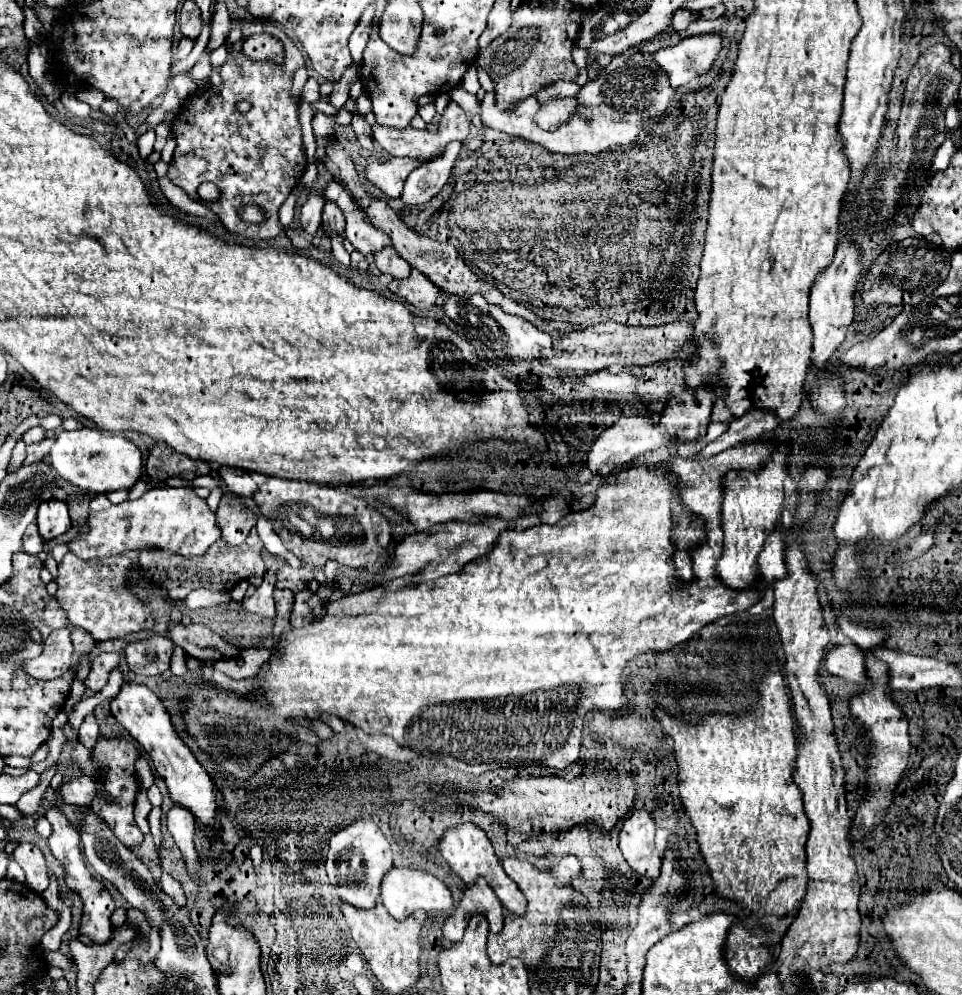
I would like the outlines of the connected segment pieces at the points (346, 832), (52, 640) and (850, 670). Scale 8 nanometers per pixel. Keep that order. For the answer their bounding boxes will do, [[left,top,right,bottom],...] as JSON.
[[326,822,392,908],[26,630,73,680],[826,644,870,684]]

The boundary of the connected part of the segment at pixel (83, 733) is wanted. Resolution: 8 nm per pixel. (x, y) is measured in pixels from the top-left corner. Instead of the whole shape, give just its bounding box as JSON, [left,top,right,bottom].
[78,714,100,748]

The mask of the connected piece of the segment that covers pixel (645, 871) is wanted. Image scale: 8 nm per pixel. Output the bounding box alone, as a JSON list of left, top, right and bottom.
[620,808,662,878]

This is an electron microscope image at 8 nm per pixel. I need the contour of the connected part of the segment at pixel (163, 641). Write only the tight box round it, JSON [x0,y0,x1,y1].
[126,634,174,676]

